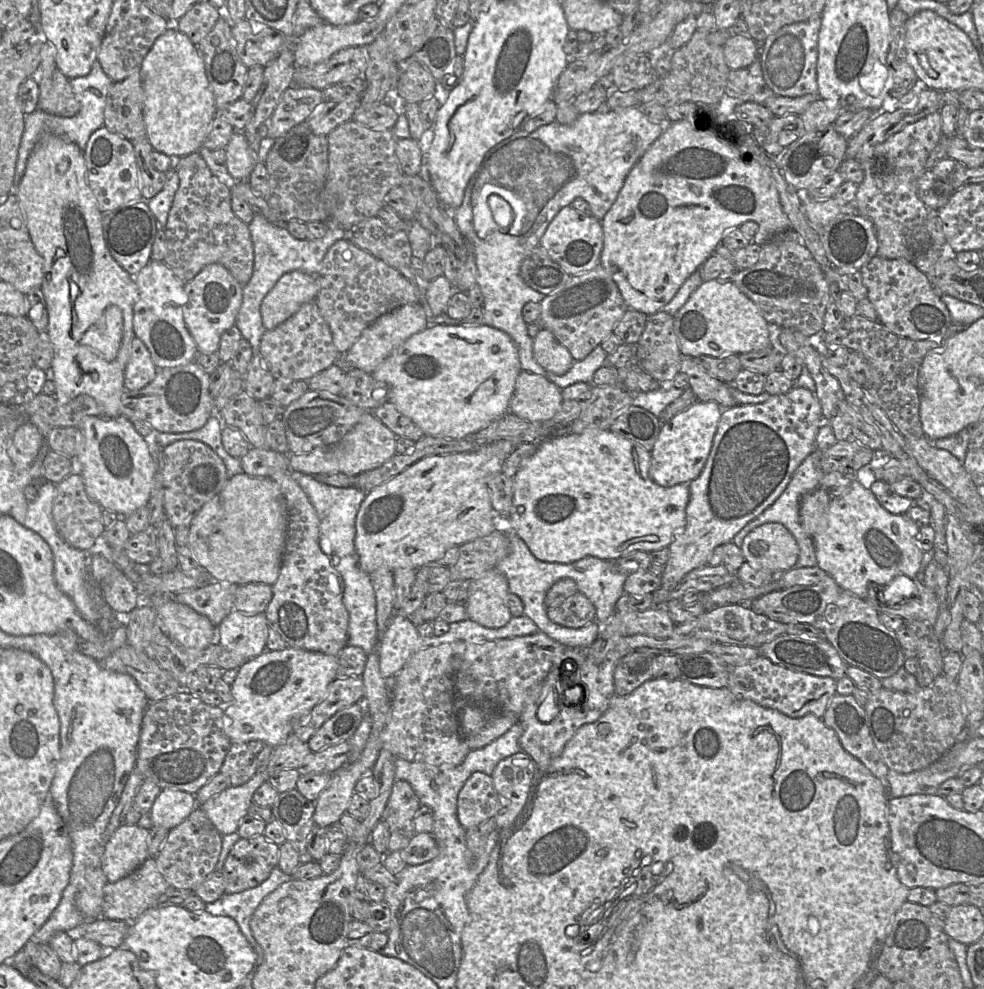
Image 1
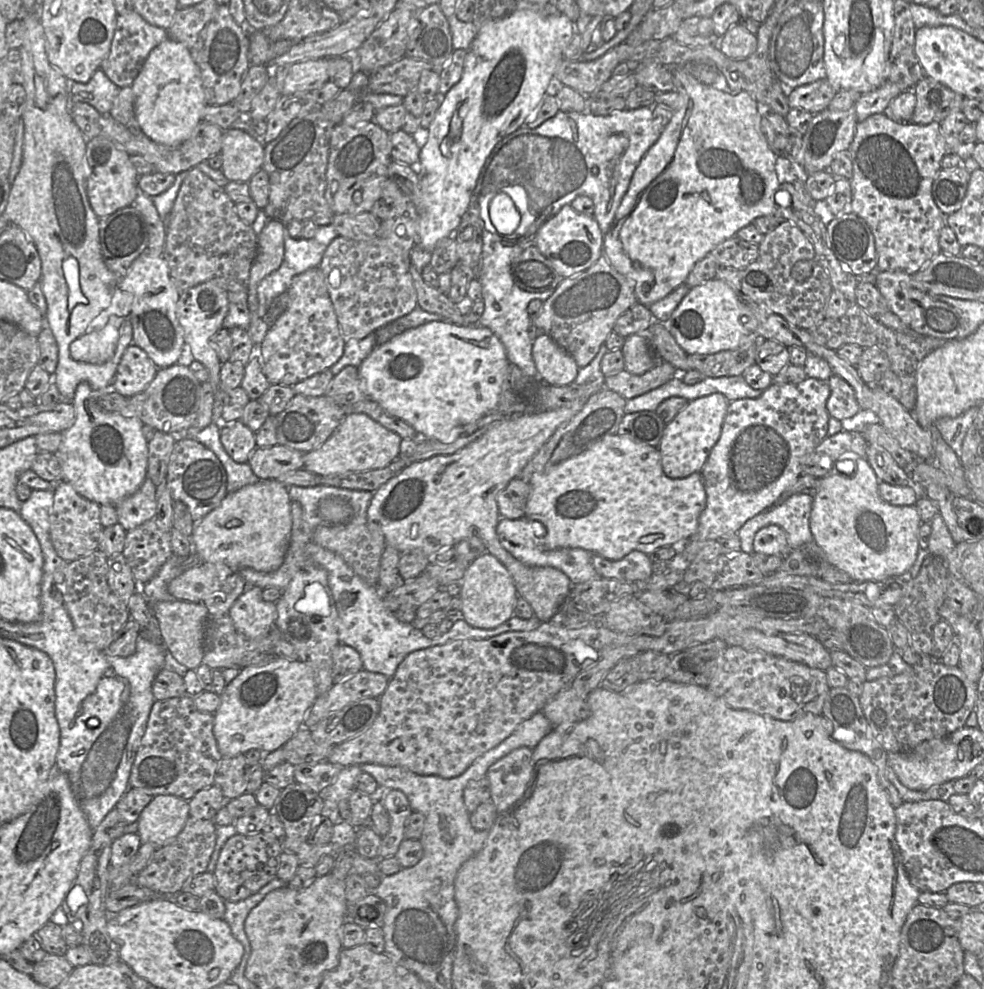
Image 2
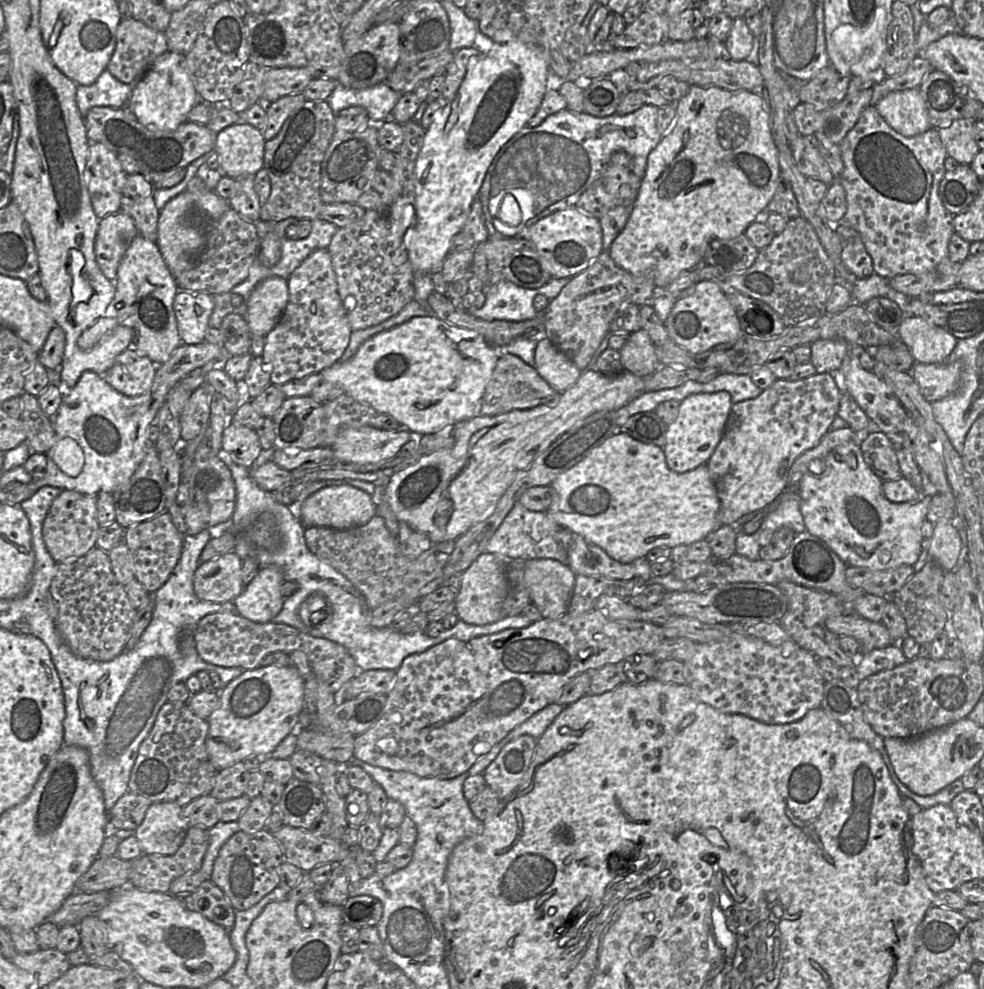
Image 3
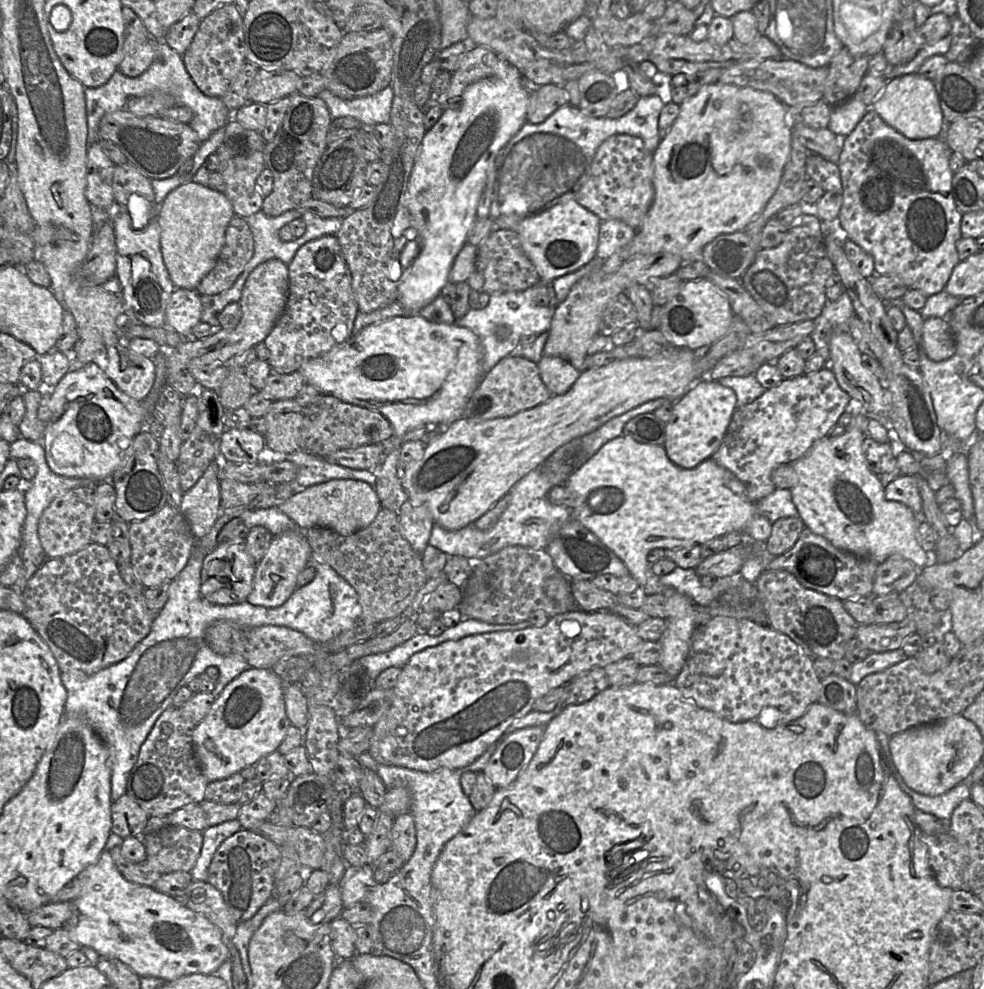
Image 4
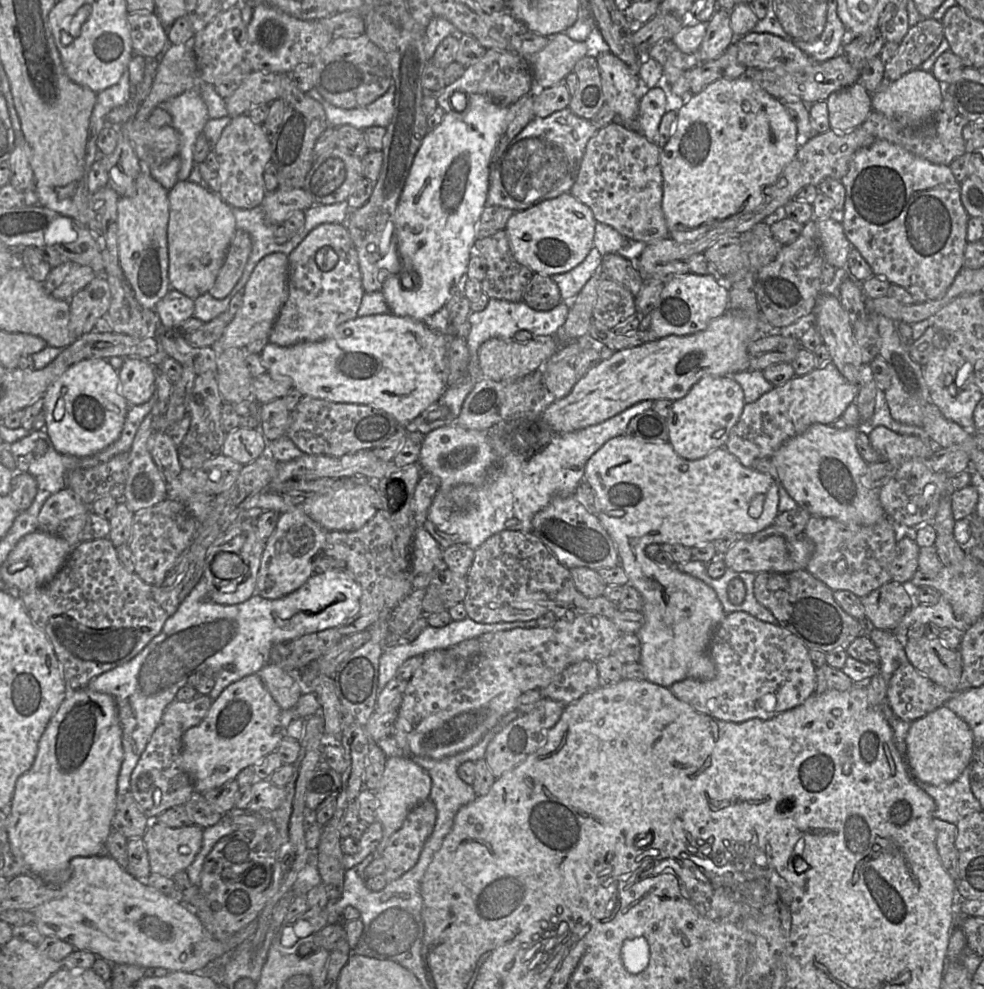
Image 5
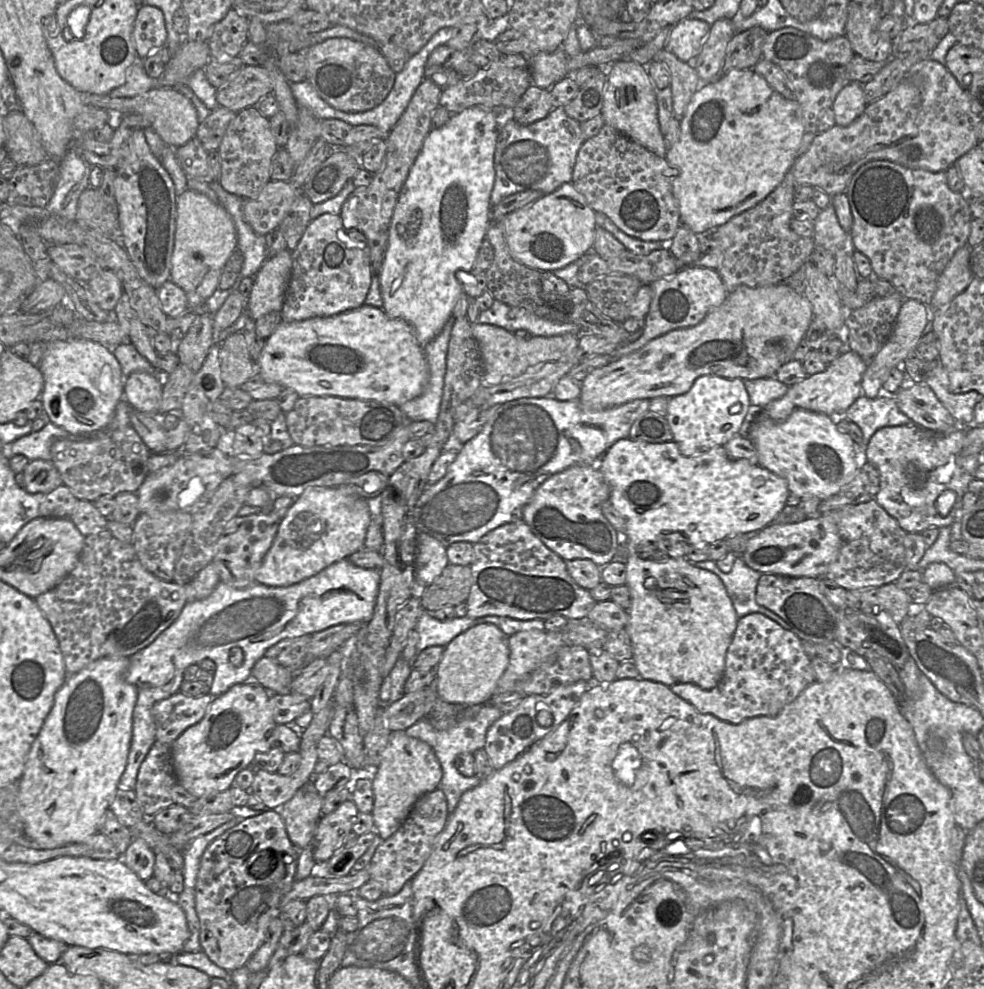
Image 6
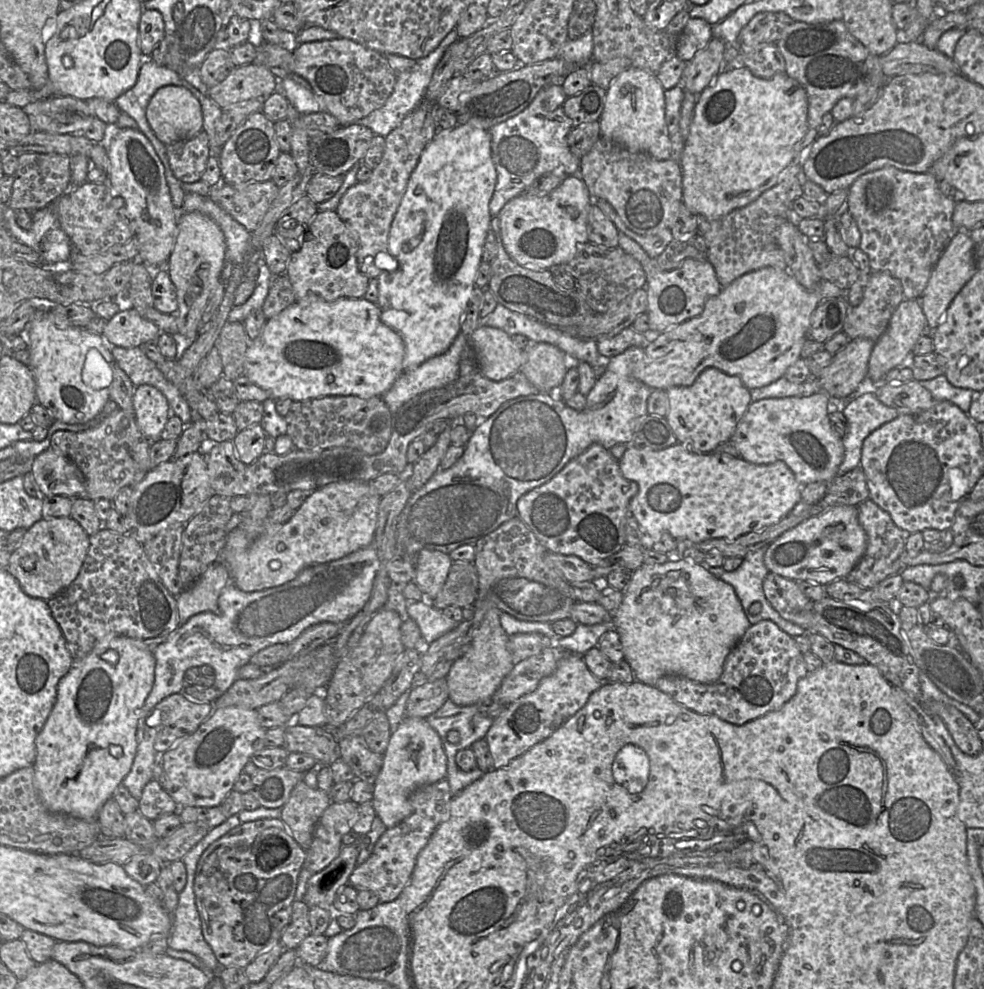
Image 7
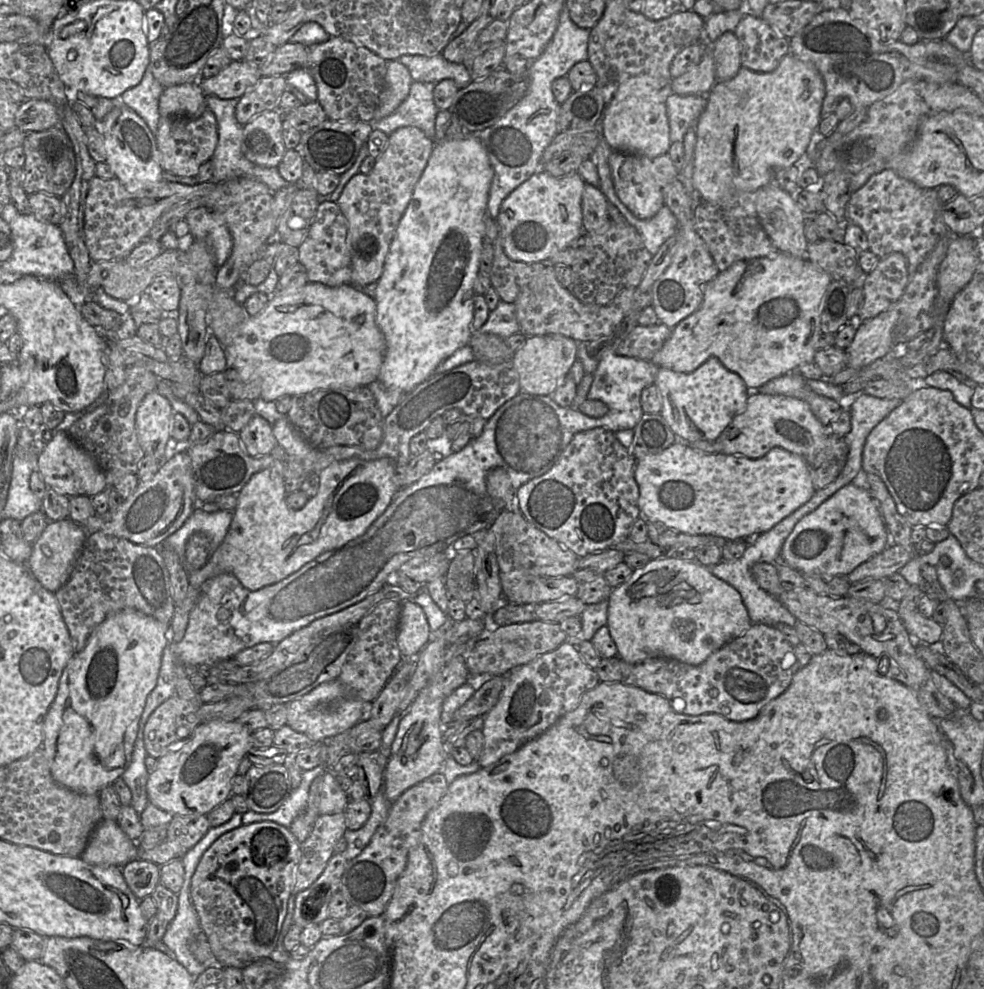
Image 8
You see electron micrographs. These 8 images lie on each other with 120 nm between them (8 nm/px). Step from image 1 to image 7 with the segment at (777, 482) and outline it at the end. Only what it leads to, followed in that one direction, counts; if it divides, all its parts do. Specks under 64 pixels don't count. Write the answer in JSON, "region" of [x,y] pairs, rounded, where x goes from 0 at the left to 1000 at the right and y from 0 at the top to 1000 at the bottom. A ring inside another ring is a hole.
{"region":[[[879,342],[865,344],[862,349],[847,360],[845,368],[829,381],[832,394],[838,394],[845,401],[858,402],[869,397],[881,382],[882,369],[889,346]]]}

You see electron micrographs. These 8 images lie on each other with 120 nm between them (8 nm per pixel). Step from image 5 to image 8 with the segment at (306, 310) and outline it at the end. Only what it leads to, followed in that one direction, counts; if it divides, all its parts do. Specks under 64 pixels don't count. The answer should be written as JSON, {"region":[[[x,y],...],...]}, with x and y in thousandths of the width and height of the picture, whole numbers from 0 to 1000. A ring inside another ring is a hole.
{"region":[[[325,204],[319,223],[303,254],[303,266],[310,270],[315,286],[326,286],[333,290],[357,286],[357,248],[353,223],[341,204]]]}

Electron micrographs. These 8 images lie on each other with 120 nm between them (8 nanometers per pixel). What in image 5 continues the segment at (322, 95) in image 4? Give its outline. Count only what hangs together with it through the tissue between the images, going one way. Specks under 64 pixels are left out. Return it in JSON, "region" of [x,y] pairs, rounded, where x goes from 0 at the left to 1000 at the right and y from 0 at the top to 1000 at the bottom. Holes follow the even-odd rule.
{"region":[[[398,84],[393,93],[377,105],[359,110],[343,109],[335,105],[319,88],[312,94],[329,109],[334,127],[357,126],[371,131],[378,127],[393,129],[400,115],[401,86]]]}

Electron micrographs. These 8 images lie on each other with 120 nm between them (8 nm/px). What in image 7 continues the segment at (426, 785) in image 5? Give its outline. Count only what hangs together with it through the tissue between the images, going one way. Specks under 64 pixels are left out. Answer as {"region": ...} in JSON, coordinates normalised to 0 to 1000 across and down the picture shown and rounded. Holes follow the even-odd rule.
{"region":[[[412,725],[397,742],[389,772],[379,793],[378,815],[392,837],[407,832],[419,821],[418,802],[426,796],[453,788],[454,765],[446,742],[433,726]]]}

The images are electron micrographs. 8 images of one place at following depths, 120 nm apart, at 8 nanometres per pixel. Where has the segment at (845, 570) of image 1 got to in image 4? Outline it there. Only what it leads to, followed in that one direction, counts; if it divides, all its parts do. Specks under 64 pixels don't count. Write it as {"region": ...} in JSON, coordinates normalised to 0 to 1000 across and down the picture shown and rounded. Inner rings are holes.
{"region":[[[867,434],[854,441],[839,440],[829,445],[821,456],[804,468],[811,480],[810,489],[805,492],[805,507],[810,513],[818,533],[836,542],[848,553],[877,564],[897,569],[902,563],[913,560],[927,567],[933,575],[949,570],[946,559],[939,557],[933,548],[933,534],[937,520],[930,520],[921,511],[899,504],[899,492],[893,482],[887,479],[876,455],[876,447],[881,442],[879,436]]]}

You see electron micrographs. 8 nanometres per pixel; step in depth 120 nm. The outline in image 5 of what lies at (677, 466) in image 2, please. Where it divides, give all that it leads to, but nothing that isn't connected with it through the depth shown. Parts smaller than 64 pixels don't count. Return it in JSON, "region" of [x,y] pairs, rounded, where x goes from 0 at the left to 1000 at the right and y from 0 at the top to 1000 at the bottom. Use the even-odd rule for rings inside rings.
{"region":[[[717,379],[694,402],[684,406],[683,418],[677,423],[680,447],[692,462],[712,464],[727,454],[737,452],[757,408],[755,392],[743,380]]]}

